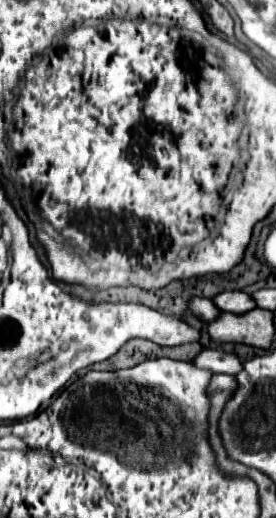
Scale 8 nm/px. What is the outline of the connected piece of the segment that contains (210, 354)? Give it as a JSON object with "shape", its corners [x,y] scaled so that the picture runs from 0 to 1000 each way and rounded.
{"shape":[[[743,672],[699,695],[714,710],[764,714],[772,722],[859,722],[873,714],[873,695],[851,683],[822,683],[808,676]]]}

